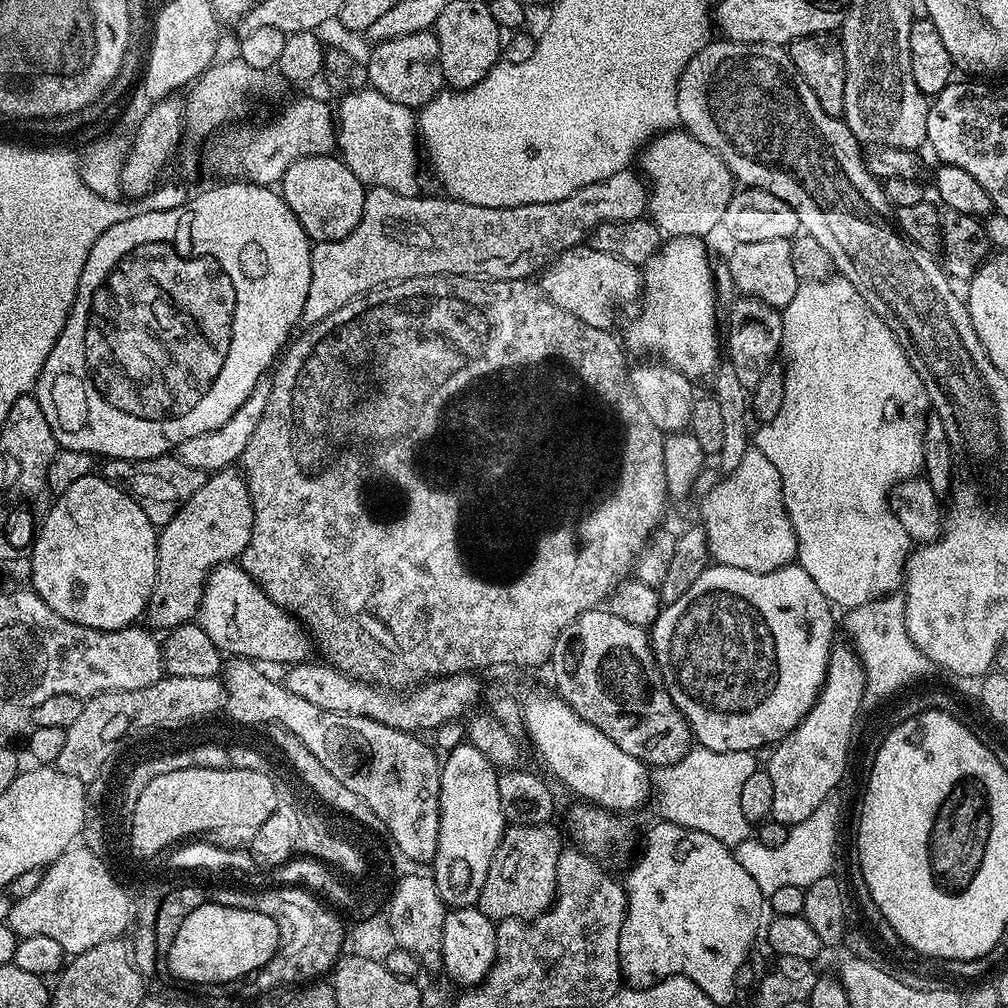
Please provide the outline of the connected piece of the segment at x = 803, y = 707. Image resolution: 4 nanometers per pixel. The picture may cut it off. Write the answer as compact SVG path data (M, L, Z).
M796 562L773 572L751 572L713 563L700 572L698 578L694 578L692 585L677 601L665 603L656 616L656 621L650 625L652 651L656 653L657 661L662 662L664 682L668 685L668 692L692 728L695 743L701 748L709 748L712 751L755 753L759 748L775 745L796 729L804 720L806 713L812 709L814 702L820 697L820 689L824 687L824 679L828 673L828 659L834 647L832 631L835 630L836 624L832 621L832 612L834 613L833 605L829 604L822 590L814 586L814 578L810 578L810 574L806 574L806 570Z

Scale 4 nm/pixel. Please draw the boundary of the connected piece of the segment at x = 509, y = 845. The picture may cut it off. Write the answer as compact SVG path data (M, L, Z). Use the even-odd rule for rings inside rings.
M555 823L512 824L504 829L504 840L490 862L486 886L482 886L479 909L493 921L532 920L552 907L556 899L556 867L562 851Z

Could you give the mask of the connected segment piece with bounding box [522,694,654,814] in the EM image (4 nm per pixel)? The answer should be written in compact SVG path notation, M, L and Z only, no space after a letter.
M551 694L543 700L532 696L523 701L523 731L528 732L538 755L544 764L572 791L577 792L581 801L607 808L609 812L625 814L649 803L654 792L653 777L649 769L638 758L626 754L614 746L598 726L582 719L559 695Z

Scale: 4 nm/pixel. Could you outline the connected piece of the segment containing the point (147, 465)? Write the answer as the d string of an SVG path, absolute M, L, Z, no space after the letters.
M165 454L155 456L153 460L110 460L103 461L102 475L112 484L119 484L142 506L142 514L150 518L150 522L157 526L163 526L174 518L174 514L192 497L202 490L202 486L208 481L209 473L196 470L194 466L188 466L180 460L179 455Z

